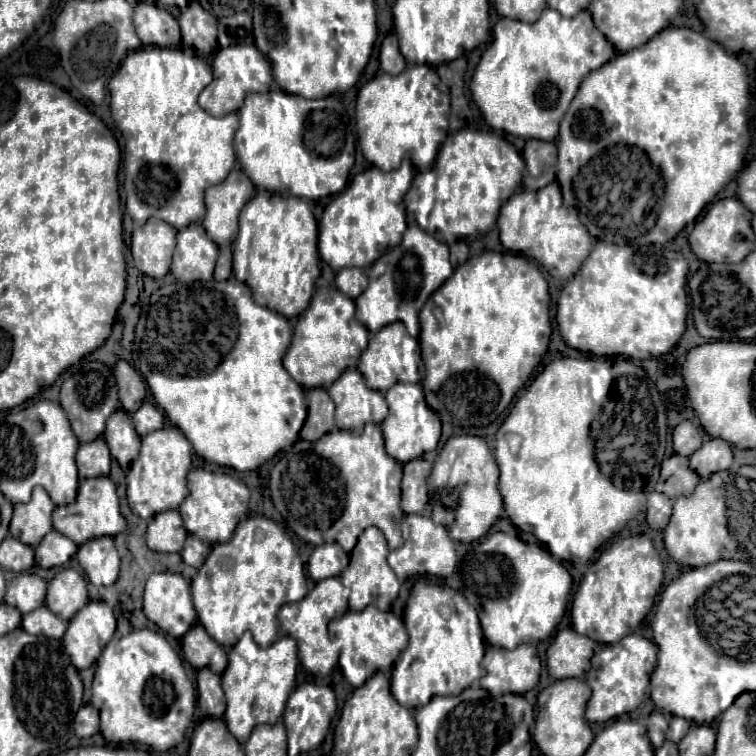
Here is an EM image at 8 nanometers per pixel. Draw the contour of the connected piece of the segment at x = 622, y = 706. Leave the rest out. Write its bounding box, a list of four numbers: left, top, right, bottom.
[585,634,657,724]

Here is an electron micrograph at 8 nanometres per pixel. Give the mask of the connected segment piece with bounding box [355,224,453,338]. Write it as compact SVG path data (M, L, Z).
M409 226L403 242L389 250L379 262L375 262L369 270L369 286L355 300L359 322L367 326L371 334L379 332L387 322L403 322L407 332L417 338L419 336L419 310L427 302L427 298L453 274L453 266L449 262L449 248L441 244L431 234L415 226Z

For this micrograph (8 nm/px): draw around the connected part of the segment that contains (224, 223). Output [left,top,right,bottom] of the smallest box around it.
[203,168,253,246]

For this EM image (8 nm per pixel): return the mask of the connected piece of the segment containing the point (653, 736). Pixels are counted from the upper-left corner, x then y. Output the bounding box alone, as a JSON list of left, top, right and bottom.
[647,710,669,748]

